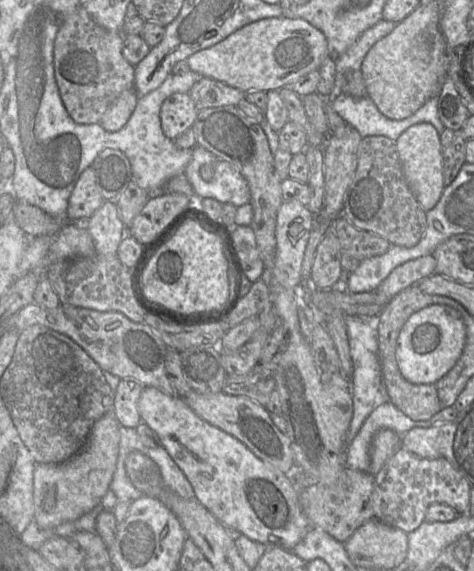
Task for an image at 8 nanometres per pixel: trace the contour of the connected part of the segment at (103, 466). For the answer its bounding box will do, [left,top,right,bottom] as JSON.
[33,411,120,529]

